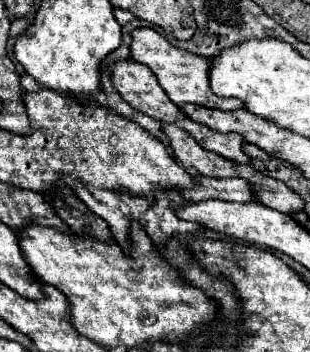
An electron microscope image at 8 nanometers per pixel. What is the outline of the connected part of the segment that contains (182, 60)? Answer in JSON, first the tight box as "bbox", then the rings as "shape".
{"bbox":[131,28,243,110],"shape":[[[139,28],[133,30],[133,44],[131,54],[135,62],[143,62],[153,70],[159,84],[167,92],[167,96],[179,106],[179,104],[199,104],[207,108],[219,108],[219,110],[239,110],[243,108],[243,102],[239,98],[221,98],[213,94],[209,86],[209,62],[201,56],[195,56],[191,52],[183,52],[181,48],[171,46],[159,32],[153,28]]]}

